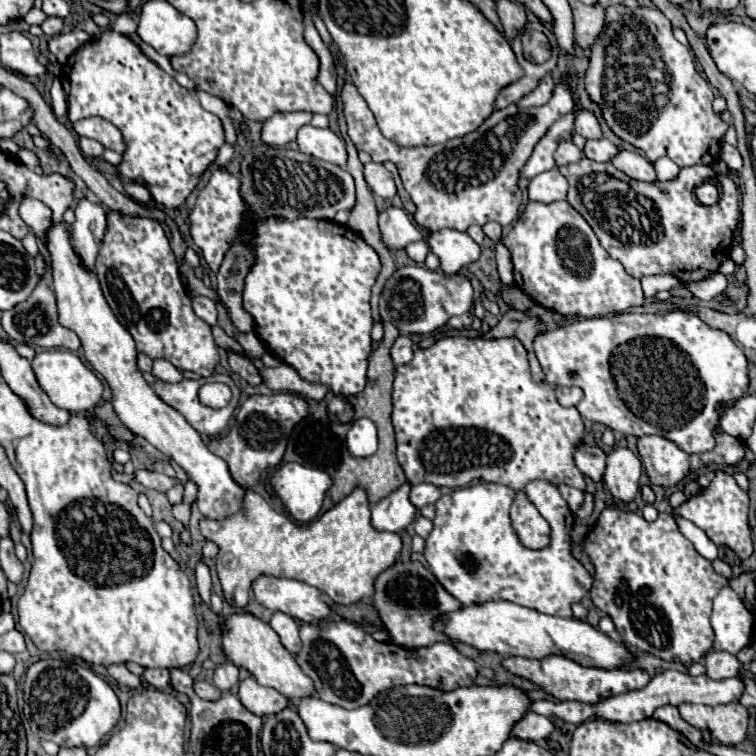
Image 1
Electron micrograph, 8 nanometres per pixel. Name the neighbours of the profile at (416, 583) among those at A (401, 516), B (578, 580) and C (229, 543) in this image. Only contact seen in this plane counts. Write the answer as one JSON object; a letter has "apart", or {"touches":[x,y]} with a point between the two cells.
{"A":"apart","B":{"touches":[443,586]},"C":{"touches":[380,573]}}

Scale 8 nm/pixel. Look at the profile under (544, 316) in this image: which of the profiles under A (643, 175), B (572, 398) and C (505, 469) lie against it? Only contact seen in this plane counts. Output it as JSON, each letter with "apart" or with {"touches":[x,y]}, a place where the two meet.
{"A":"apart","B":"apart","C":{"touches":[525,351]}}

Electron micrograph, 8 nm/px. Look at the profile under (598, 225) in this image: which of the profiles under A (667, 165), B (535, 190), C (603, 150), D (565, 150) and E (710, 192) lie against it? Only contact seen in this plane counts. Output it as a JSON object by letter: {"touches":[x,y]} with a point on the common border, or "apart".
{"A":{"touches":[670,179]},"B":{"touches":[566,180]},"C":{"touches":[595,161]},"D":{"touches":[570,163]},"E":{"touches":[696,195]}}

